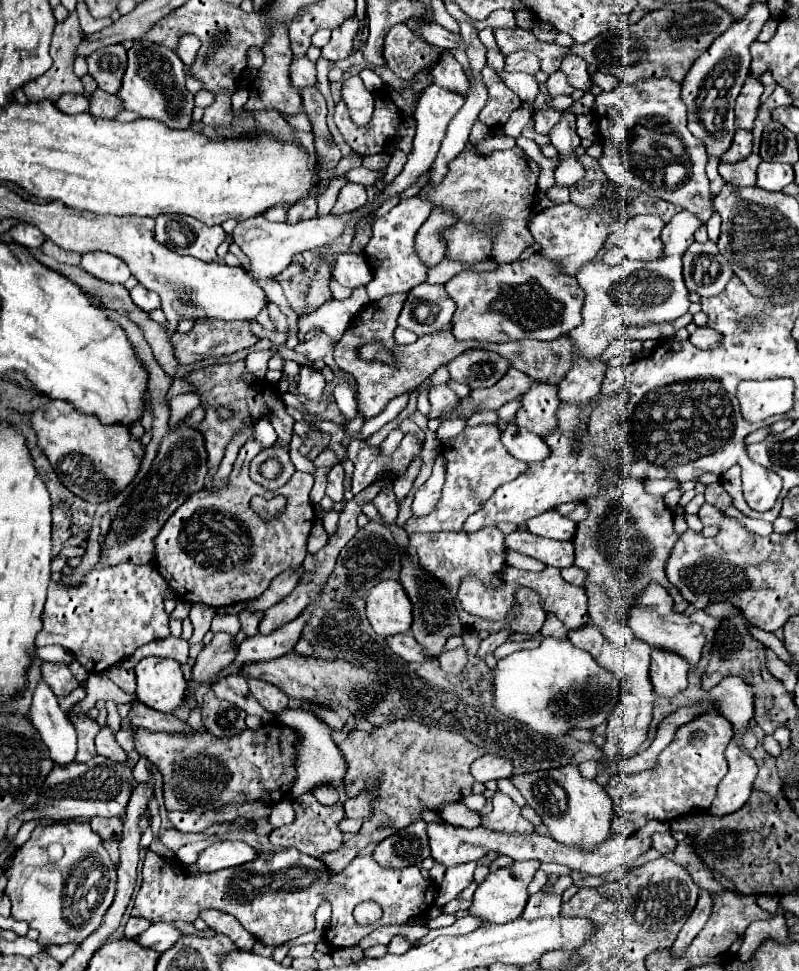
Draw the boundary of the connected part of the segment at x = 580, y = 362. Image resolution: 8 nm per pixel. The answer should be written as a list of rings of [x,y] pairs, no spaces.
[[[680,211],[674,215],[674,219],[670,219],[670,223],[666,223],[666,227],[662,231],[662,243],[664,243],[664,251],[666,251],[666,255],[662,259],[656,259],[656,261],[628,261],[626,259],[624,263],[620,263],[616,267],[610,267],[600,259],[592,259],[590,263],[586,263],[580,269],[576,279],[578,279],[578,285],[586,291],[586,301],[582,307],[582,325],[568,333],[568,339],[574,347],[576,357],[574,357],[570,371],[558,383],[558,397],[561,401],[570,404],[586,404],[600,393],[600,383],[602,383],[604,371],[606,371],[606,363],[600,361],[600,355],[608,347],[608,341],[612,339],[618,325],[622,325],[622,323],[644,325],[644,323],[672,321],[688,311],[690,299],[688,299],[688,289],[682,279],[682,253],[694,243],[694,233],[700,227],[702,227],[702,223],[700,223],[700,219],[696,219],[696,215],[692,215],[690,211]]]

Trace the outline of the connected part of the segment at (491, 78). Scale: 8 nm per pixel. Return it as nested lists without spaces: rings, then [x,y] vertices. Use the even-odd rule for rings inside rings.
[[[484,67],[482,77],[484,77],[484,83],[488,87],[488,103],[486,103],[484,111],[480,113],[480,121],[484,125],[488,125],[490,129],[498,129],[508,121],[510,113],[514,109],[518,109],[522,101],[518,99],[518,95],[514,91],[510,91],[502,83],[500,75],[494,69]]]

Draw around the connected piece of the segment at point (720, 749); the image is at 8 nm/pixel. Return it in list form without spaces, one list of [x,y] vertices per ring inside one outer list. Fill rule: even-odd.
[[[714,713],[712,715],[702,715],[694,721],[678,727],[672,743],[658,755],[656,767],[652,767],[648,771],[642,771],[638,775],[622,775],[620,781],[618,781],[618,777],[612,777],[604,785],[606,793],[614,801],[614,811],[616,811],[614,821],[612,821],[612,833],[620,835],[620,837],[628,837],[628,835],[634,835],[640,827],[644,827],[650,819],[670,821],[670,819],[680,817],[680,815],[708,811],[712,799],[716,797],[718,783],[728,773],[728,761],[724,757],[724,751],[726,751],[732,737],[734,737],[734,731],[732,731],[732,725],[726,717],[714,715]]]

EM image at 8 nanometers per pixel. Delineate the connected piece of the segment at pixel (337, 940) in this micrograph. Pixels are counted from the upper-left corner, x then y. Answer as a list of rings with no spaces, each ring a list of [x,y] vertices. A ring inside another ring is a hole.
[[[358,855],[356,859],[352,859],[352,863],[344,871],[340,871],[330,879],[328,887],[324,887],[324,899],[332,905],[332,921],[326,929],[324,939],[334,949],[358,945],[360,939],[366,937],[370,931],[374,931],[378,925],[406,923],[408,919],[418,917],[420,913],[424,915],[428,907],[434,903],[434,895],[436,895],[434,881],[424,879],[416,865],[406,869],[384,869],[372,859],[372,855]],[[366,899],[372,899],[382,907],[382,917],[368,927],[360,927],[354,921],[352,911],[358,903]]]

